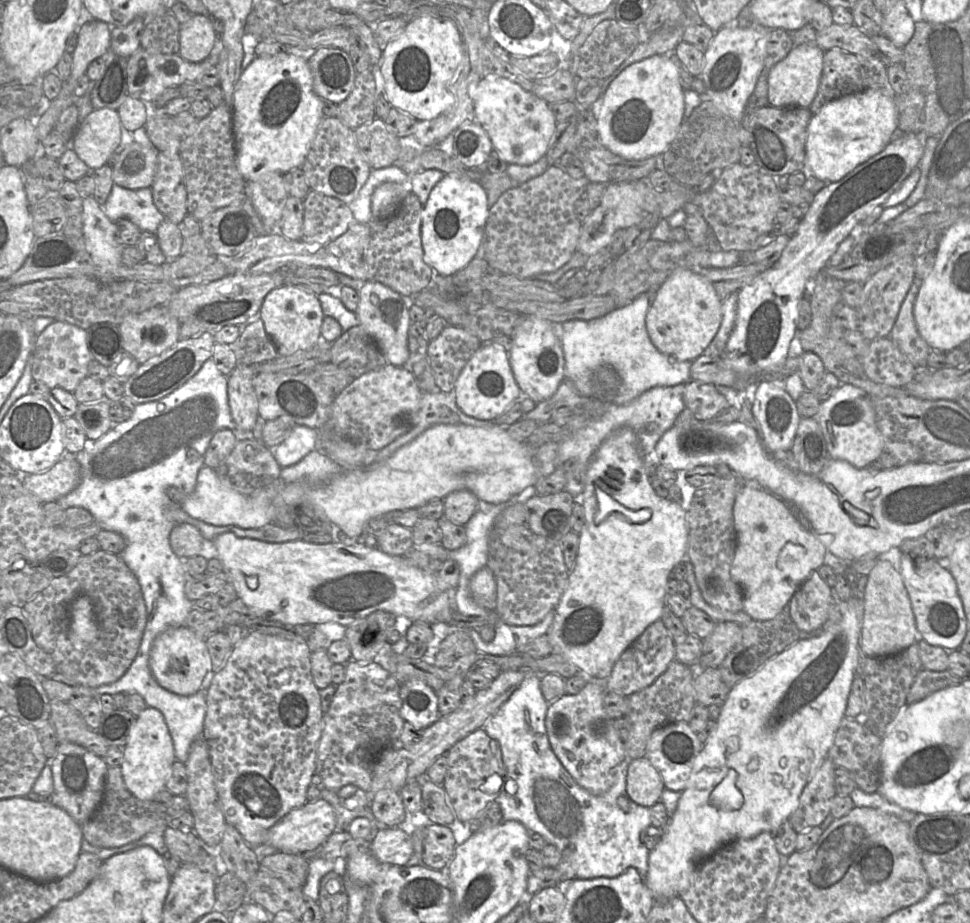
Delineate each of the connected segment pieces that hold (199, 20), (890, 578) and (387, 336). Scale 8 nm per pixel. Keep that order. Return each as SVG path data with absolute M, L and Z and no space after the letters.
M209 15L193 16L180 24L179 55L189 62L208 58L216 41L213 19Z
M878 560L870 572L863 594L864 615L860 649L867 657L884 657L918 643L919 632L902 576L887 560Z
M373 280L363 282L359 290L359 303L355 311L358 324L374 339L386 362L409 369L411 357L407 347L407 329L410 322L410 300L389 287Z

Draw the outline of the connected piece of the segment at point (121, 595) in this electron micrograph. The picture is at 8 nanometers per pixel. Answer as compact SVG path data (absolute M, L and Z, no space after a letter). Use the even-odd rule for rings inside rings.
M102 549L81 555L68 573L51 579L43 590L22 604L22 609L35 643L53 658L56 672L77 685L93 689L112 684L125 674L137 655L147 620L143 594L136 576L119 555L110 554ZM79 595L86 595L91 599L97 622L96 638L82 649L73 646L68 632L69 605Z

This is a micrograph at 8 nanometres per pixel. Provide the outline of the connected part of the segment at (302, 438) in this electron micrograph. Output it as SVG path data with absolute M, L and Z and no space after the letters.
M294 425L288 437L279 445L268 447L281 468L298 463L317 449L317 432L306 426Z

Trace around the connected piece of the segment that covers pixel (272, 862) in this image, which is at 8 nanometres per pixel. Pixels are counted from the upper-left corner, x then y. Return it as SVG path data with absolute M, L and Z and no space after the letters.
M275 852L262 855L261 870L269 871L292 887L302 888L307 877L309 861L303 855Z

